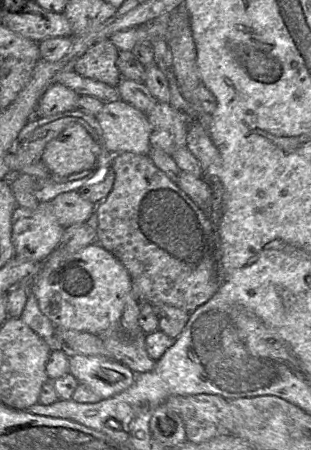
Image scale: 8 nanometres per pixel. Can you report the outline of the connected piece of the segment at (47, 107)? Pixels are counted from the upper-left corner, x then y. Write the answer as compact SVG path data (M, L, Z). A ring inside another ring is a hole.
M55 83L40 97L33 118L43 118L75 110L79 96L67 86Z

